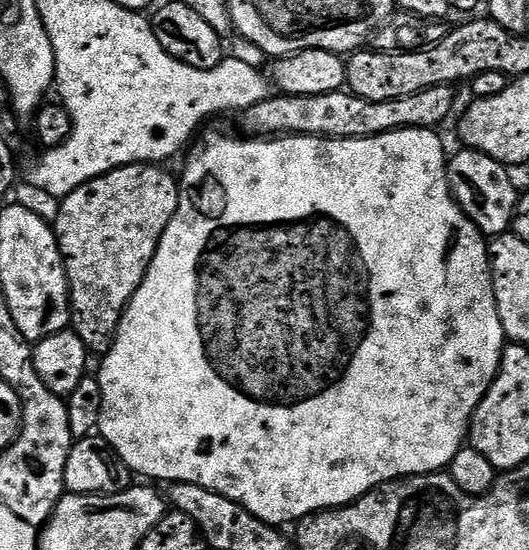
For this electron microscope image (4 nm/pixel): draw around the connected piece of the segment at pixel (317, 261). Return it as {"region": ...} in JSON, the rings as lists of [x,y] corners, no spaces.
{"region":[[[410,128],[410,129],[407,129],[407,130],[392,130],[392,131],[391,131],[391,132],[387,132],[387,133],[386,133],[386,134],[376,134],[376,135],[375,135],[375,136],[371,136],[371,137],[370,137],[370,138],[319,138],[319,137],[316,137],[316,136],[314,136],[314,135],[311,135],[311,134],[294,134],[294,135],[292,135],[292,136],[273,136],[273,137],[270,137],[270,138],[269,138],[269,139],[268,139],[268,140],[258,140],[258,139],[257,139],[257,138],[256,138],[256,137],[253,137],[253,136],[240,136],[240,137],[241,137],[241,138],[209,138],[209,139],[207,139],[207,140],[206,140],[206,142],[205,142],[205,147],[203,147],[203,148],[202,148],[202,150],[201,150],[201,151],[199,151],[199,152],[198,152],[198,154],[193,154],[193,155],[191,155],[191,156],[190,156],[190,158],[189,158],[189,163],[187,163],[187,164],[186,164],[186,166],[185,166],[185,171],[183,171],[183,172],[182,172],[182,174],[179,174],[179,185],[180,185],[180,188],[181,188],[181,195],[180,195],[180,196],[179,196],[179,208],[178,208],[178,209],[177,209],[177,211],[176,211],[176,212],[175,212],[175,216],[174,216],[174,217],[173,217],[173,218],[172,218],[172,220],[171,220],[171,221],[170,221],[170,222],[169,222],[169,223],[168,223],[168,224],[167,224],[167,228],[166,228],[166,229],[165,229],[165,231],[164,231],[164,232],[163,232],[163,236],[162,236],[162,237],[161,237],[161,243],[160,243],[160,244],[159,244],[159,248],[158,248],[158,249],[157,249],[157,251],[156,251],[156,252],[155,252],[155,256],[154,256],[154,257],[153,257],[153,259],[152,259],[152,260],[151,260],[151,264],[150,264],[150,265],[149,265],[149,267],[148,267],[148,268],[147,268],[147,276],[143,276],[143,284],[139,284],[139,288],[138,288],[138,289],[137,289],[137,291],[136,291],[136,292],[135,292],[135,296],[131,296],[131,300],[130,300],[130,301],[129,301],[129,303],[128,303],[128,304],[127,304],[127,308],[126,308],[126,309],[125,309],[125,311],[124,311],[124,312],[123,312],[123,316],[122,316],[122,317],[121,317],[121,323],[120,323],[120,324],[119,324],[119,328],[118,328],[118,329],[117,329],[117,335],[116,335],[116,336],[115,336],[115,340],[114,340],[114,341],[113,341],[113,343],[112,343],[112,344],[111,344],[111,348],[110,348],[110,349],[109,349],[109,350],[108,350],[108,352],[107,352],[107,353],[106,353],[106,354],[105,354],[105,355],[103,355],[103,357],[102,357],[102,358],[101,358],[101,359],[100,359],[100,362],[101,362],[101,374],[100,374],[100,373],[99,373],[99,381],[100,381],[100,384],[101,384],[101,391],[102,391],[102,392],[103,392],[103,408],[102,408],[102,409],[101,409],[101,424],[100,424],[100,427],[99,427],[99,434],[100,434],[100,437],[103,437],[103,438],[105,438],[105,439],[107,439],[107,440],[108,440],[108,441],[109,441],[109,443],[110,443],[110,444],[111,444],[111,448],[112,448],[112,449],[113,449],[113,450],[114,450],[114,451],[115,451],[115,453],[116,453],[116,454],[117,454],[117,455],[118,455],[118,456],[119,456],[119,457],[121,457],[121,458],[122,458],[122,460],[124,460],[124,462],[126,462],[126,463],[127,463],[127,464],[128,464],[128,465],[129,465],[129,469],[130,469],[130,470],[132,470],[132,471],[133,471],[133,473],[134,473],[134,475],[137,475],[137,476],[140,476],[140,477],[141,477],[141,474],[142,474],[142,476],[143,476],[143,477],[145,477],[145,478],[142,478],[142,479],[145,479],[145,480],[153,480],[153,479],[149,479],[149,478],[158,478],[158,480],[159,480],[159,481],[161,481],[161,482],[165,482],[165,483],[164,483],[164,484],[172,484],[172,483],[175,483],[175,482],[186,482],[186,483],[187,483],[187,484],[199,484],[199,485],[200,485],[200,486],[202,486],[202,487],[203,487],[203,488],[207,488],[207,489],[208,489],[208,490],[210,490],[210,491],[211,491],[211,492],[219,492],[219,493],[220,493],[220,494],[222,494],[222,495],[223,495],[223,496],[227,496],[227,500],[235,500],[235,504],[239,504],[239,505],[240,505],[240,506],[242,506],[242,507],[243,507],[243,508],[247,508],[247,512],[251,512],[251,516],[259,516],[259,520],[263,520],[263,521],[264,521],[264,522],[266,522],[266,523],[267,523],[267,524],[271,524],[271,525],[272,525],[272,526],[275,526],[275,527],[278,527],[278,528],[281,528],[281,527],[284,527],[284,526],[285,526],[285,525],[286,525],[286,524],[285,524],[285,523],[284,523],[284,522],[290,522],[290,524],[296,524],[296,523],[298,523],[298,522],[300,522],[300,521],[301,521],[301,519],[302,519],[302,518],[308,518],[308,517],[309,517],[309,515],[311,515],[311,514],[316,514],[316,513],[318,513],[318,512],[324,512],[324,511],[326,511],[326,510],[336,510],[336,509],[337,509],[337,507],[338,507],[338,506],[348,506],[348,505],[349,505],[349,503],[350,503],[350,502],[355,502],[355,501],[357,501],[357,499],[358,499],[358,498],[361,498],[361,497],[362,497],[362,496],[364,496],[364,495],[365,495],[365,494],[366,494],[366,493],[367,493],[367,492],[371,492],[371,491],[372,491],[372,490],[376,490],[376,489],[377,489],[377,487],[378,487],[378,486],[381,486],[381,485],[382,485],[382,484],[383,484],[383,483],[385,483],[385,482],[393,482],[393,481],[394,481],[394,480],[395,480],[395,479],[397,479],[397,478],[412,478],[412,477],[413,477],[413,475],[415,475],[415,474],[436,474],[436,473],[438,473],[438,472],[441,472],[441,471],[444,471],[444,470],[445,470],[445,469],[446,469],[446,467],[448,467],[448,464],[449,464],[449,461],[450,461],[450,460],[452,460],[452,459],[453,459],[453,457],[454,457],[454,456],[456,456],[456,455],[457,455],[457,453],[458,453],[458,452],[459,452],[459,451],[461,451],[461,450],[462,450],[462,448],[463,448],[463,447],[464,447],[464,446],[465,446],[465,445],[466,445],[466,442],[467,442],[467,435],[468,435],[468,432],[469,432],[469,427],[470,427],[470,425],[471,425],[471,423],[472,423],[472,421],[473,421],[473,413],[475,413],[475,412],[476,412],[476,410],[477,410],[477,406],[478,406],[478,405],[479,405],[479,403],[480,403],[480,402],[481,402],[481,401],[482,401],[482,400],[483,400],[483,396],[484,396],[484,395],[485,395],[485,393],[487,393],[487,391],[488,391],[488,390],[489,390],[489,389],[490,389],[490,388],[491,388],[491,384],[492,384],[492,383],[493,383],[493,382],[494,382],[494,381],[495,381],[495,380],[496,380],[496,378],[497,378],[497,374],[498,374],[498,373],[499,373],[499,371],[501,371],[501,357],[502,357],[502,356],[503,356],[503,352],[504,352],[504,351],[505,351],[505,347],[506,347],[506,345],[507,345],[507,339],[506,339],[506,337],[505,337],[505,333],[504,333],[504,332],[503,332],[503,324],[499,324],[499,312],[498,312],[498,311],[497,311],[497,305],[496,305],[496,304],[495,304],[495,292],[494,292],[494,291],[493,291],[493,277],[492,277],[492,276],[491,276],[491,272],[490,272],[490,271],[489,271],[489,248],[488,248],[488,245],[487,245],[487,238],[486,238],[486,235],[484,235],[484,234],[482,234],[482,232],[481,232],[481,229],[480,229],[480,228],[478,228],[478,227],[477,227],[477,226],[476,226],[476,225],[475,225],[475,224],[474,224],[474,222],[473,222],[473,221],[471,221],[471,219],[470,219],[470,218],[468,218],[468,217],[467,217],[467,215],[466,215],[466,214],[464,214],[464,213],[463,213],[463,212],[462,212],[462,211],[461,211],[461,205],[460,205],[460,204],[458,204],[458,202],[457,202],[457,201],[455,201],[455,200],[454,200],[454,199],[453,199],[453,190],[452,190],[452,188],[451,188],[451,187],[450,187],[450,186],[449,186],[449,172],[448,172],[448,169],[447,169],[447,153],[446,153],[446,154],[445,154],[445,146],[444,146],[444,144],[443,144],[443,143],[441,143],[441,138],[440,138],[440,136],[439,136],[439,135],[437,135],[437,133],[438,133],[438,131],[437,131],[437,130],[436,130],[436,129],[433,129],[433,128]]]}

